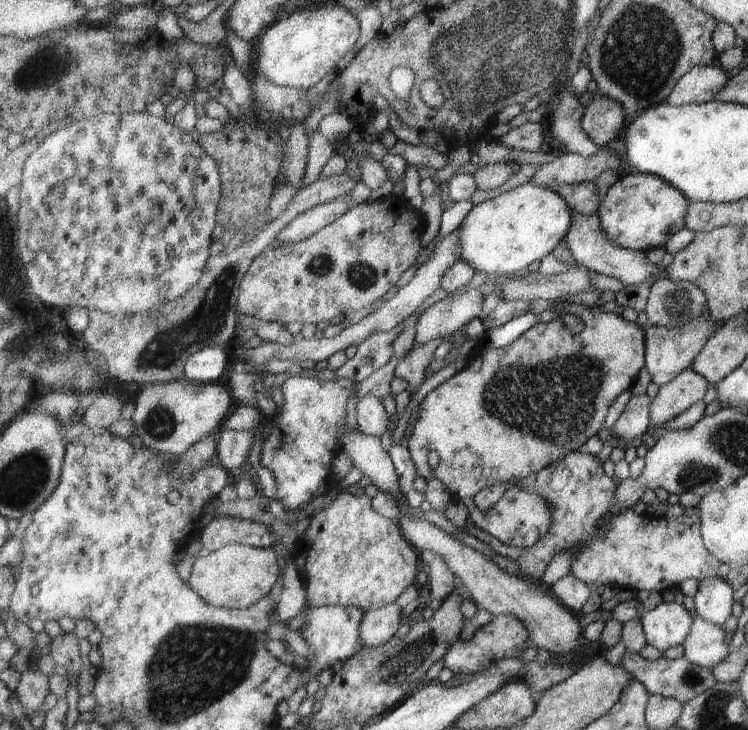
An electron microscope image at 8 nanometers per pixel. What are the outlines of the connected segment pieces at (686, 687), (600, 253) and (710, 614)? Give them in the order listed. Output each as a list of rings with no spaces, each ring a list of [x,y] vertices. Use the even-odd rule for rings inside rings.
[[[625,652],[621,656],[621,665],[631,673],[635,680],[645,684],[650,695],[661,695],[663,698],[673,698],[677,702],[686,703],[695,698],[701,691],[707,690],[715,684],[712,671],[708,667],[700,667],[695,663],[690,663],[685,657],[677,659],[666,659],[660,656],[653,661],[647,660],[639,654]]]
[[[573,211],[573,226],[569,228],[569,234],[565,236],[565,242],[572,253],[574,263],[585,268],[590,268],[592,272],[605,274],[611,278],[617,278],[625,285],[641,284],[641,282],[650,283],[657,278],[665,278],[666,271],[661,266],[653,266],[646,252],[635,250],[625,250],[613,242],[609,242],[605,228],[601,226],[601,220],[598,215],[585,216],[581,212]]]
[[[703,578],[697,581],[697,590],[692,596],[694,611],[701,620],[711,622],[721,629],[731,616],[732,590],[721,578]]]

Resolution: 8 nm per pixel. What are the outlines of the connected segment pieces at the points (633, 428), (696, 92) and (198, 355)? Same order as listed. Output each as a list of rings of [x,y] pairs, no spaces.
[[[647,394],[633,395],[614,425],[616,434],[625,442],[643,439],[651,429],[651,406],[652,400]]]
[[[715,63],[693,67],[676,82],[666,103],[681,106],[713,101],[715,94],[729,80],[725,73],[726,71]]]
[[[211,346],[200,350],[189,357],[185,364],[188,380],[195,382],[217,382],[227,364],[233,358],[226,346]]]

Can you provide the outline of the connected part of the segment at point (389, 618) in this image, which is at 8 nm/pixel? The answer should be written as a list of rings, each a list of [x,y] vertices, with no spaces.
[[[389,604],[379,610],[365,613],[361,622],[361,642],[363,648],[377,648],[389,642],[399,632],[403,620],[403,608],[399,604]]]

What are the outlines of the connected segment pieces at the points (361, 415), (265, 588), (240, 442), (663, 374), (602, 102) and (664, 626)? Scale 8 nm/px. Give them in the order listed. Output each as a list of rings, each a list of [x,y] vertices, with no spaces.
[[[365,395],[357,404],[357,428],[365,434],[381,438],[389,430],[389,414],[381,399]]]
[[[231,544],[212,553],[203,552],[192,565],[188,585],[217,608],[248,609],[267,597],[279,580],[279,560],[273,548]]]
[[[227,428],[218,433],[216,462],[223,465],[228,471],[242,468],[249,460],[251,448],[255,444],[252,431],[236,431]]]
[[[702,317],[693,318],[691,322],[683,322],[677,328],[663,328],[663,326],[651,326],[645,332],[645,360],[647,370],[651,373],[652,382],[661,386],[671,382],[679,372],[685,370],[691,364],[691,360],[697,356],[704,341],[715,332],[719,323],[713,320],[705,320]]]
[[[597,94],[593,97],[581,120],[585,134],[600,147],[607,146],[627,126],[624,107],[617,100]]]
[[[663,600],[642,616],[648,644],[659,651],[682,644],[692,626],[692,617],[681,603]]]

